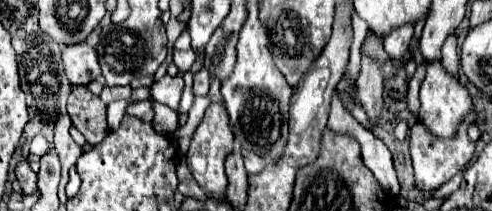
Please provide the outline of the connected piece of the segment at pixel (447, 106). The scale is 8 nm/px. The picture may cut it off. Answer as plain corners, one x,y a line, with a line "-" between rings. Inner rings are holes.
430,63
426,71
426,79
420,87
420,111
418,111
418,123
422,123
434,137
456,137
460,123
474,111
474,103
470,99
470,93
460,81
450,77
440,63

